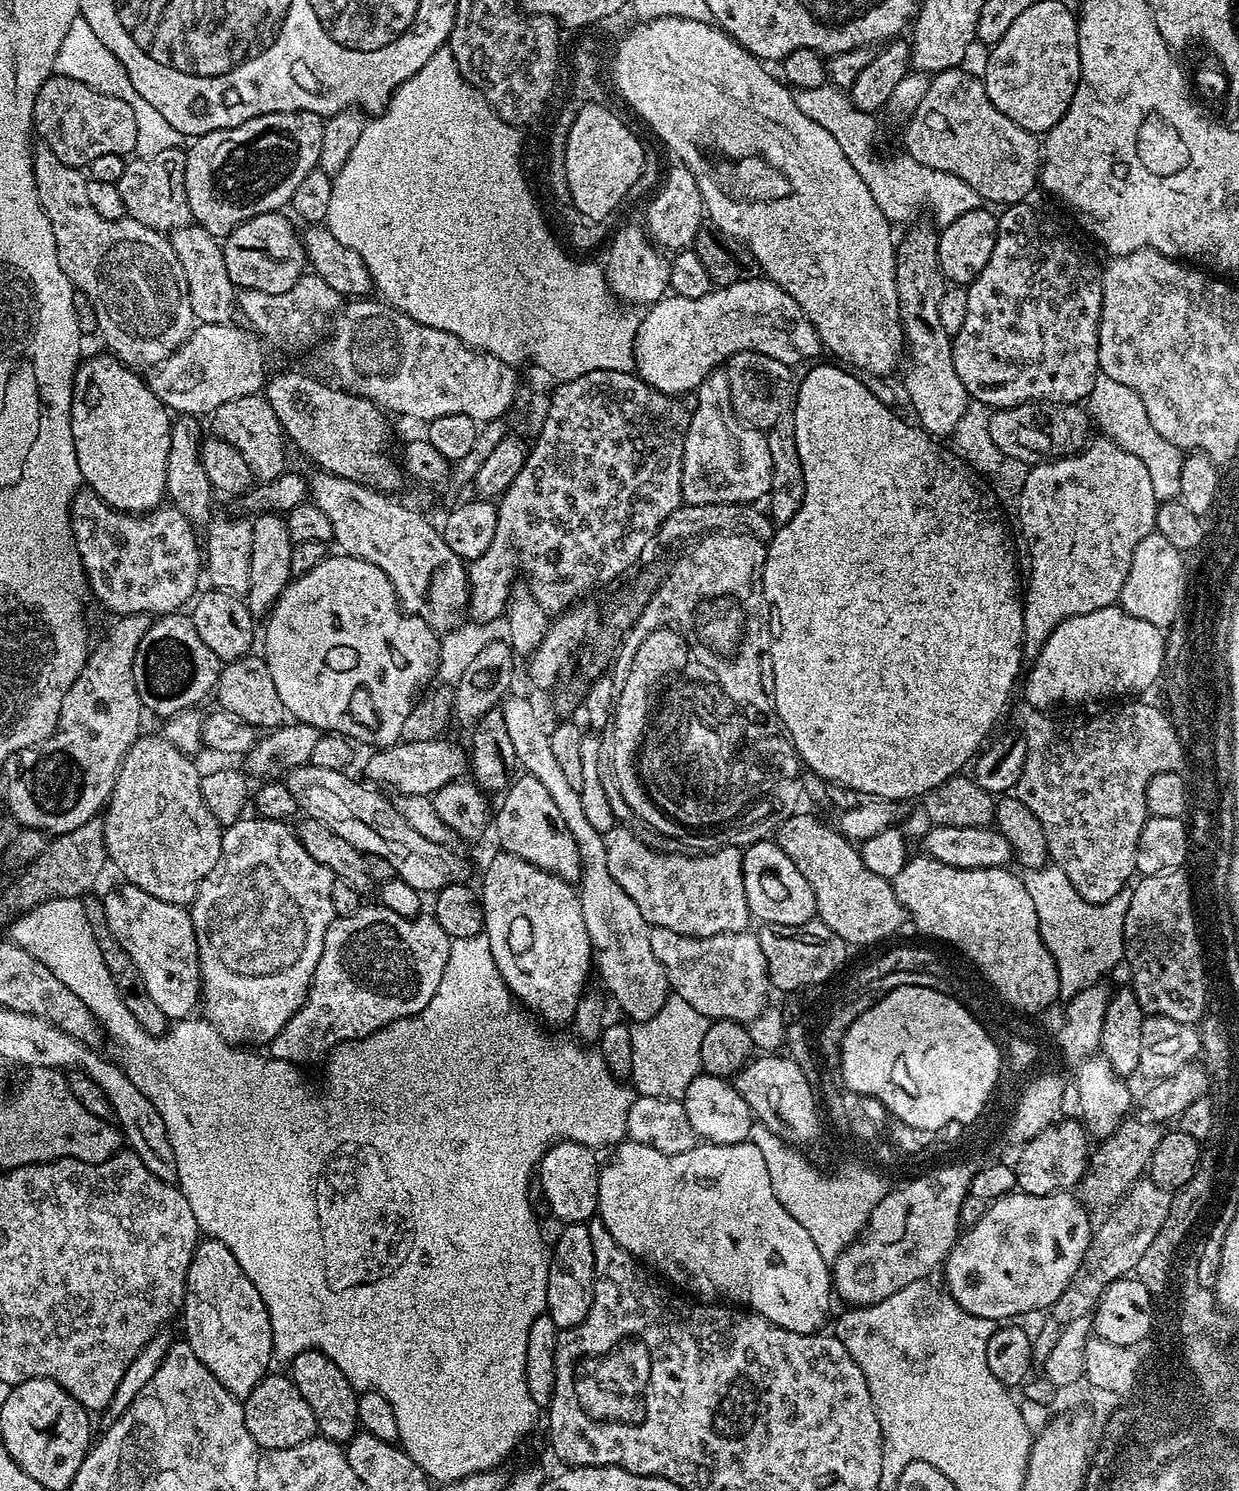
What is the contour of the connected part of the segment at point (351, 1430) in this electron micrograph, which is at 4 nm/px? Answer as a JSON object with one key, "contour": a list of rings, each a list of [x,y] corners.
{"contour":[[[306,1350],[298,1354],[290,1362],[290,1375],[294,1386],[298,1386],[298,1394],[306,1398],[306,1406],[314,1413],[317,1433],[323,1439],[347,1442],[358,1431],[358,1392],[351,1382],[334,1366],[326,1354],[318,1350]]]}

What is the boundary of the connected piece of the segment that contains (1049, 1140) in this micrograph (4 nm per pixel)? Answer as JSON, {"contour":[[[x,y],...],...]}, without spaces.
{"contour":[[[1057,1119],[1032,1140],[1023,1145],[1020,1161],[1015,1161],[1016,1187],[1019,1191],[1035,1196],[1075,1189],[1090,1168],[1090,1133],[1079,1119]]]}

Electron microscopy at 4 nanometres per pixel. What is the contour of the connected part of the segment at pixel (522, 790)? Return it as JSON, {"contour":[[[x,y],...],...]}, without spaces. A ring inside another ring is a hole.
{"contour":[[[527,774],[518,776],[509,783],[503,793],[504,801],[500,809],[494,812],[499,847],[538,866],[538,870],[546,870],[569,882],[579,881],[582,862],[578,858],[578,842],[574,842],[574,834],[566,830],[566,822],[562,822],[558,806],[554,806],[550,793],[546,791],[546,786],[542,786],[542,782],[538,782],[538,778]]]}

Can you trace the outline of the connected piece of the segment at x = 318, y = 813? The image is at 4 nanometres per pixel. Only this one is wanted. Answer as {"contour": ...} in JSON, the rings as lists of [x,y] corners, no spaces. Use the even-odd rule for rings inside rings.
{"contour":[[[307,763],[289,772],[286,783],[290,794],[297,800],[299,811],[304,812],[307,819],[322,822],[322,826],[334,830],[338,838],[346,838],[346,842],[359,852],[386,858],[386,862],[394,866],[396,876],[418,893],[435,894],[446,886],[462,884],[469,879],[463,862],[451,852],[453,849],[449,845],[422,838],[422,834],[418,834],[418,830],[398,814],[395,803],[383,796],[383,791],[367,783],[359,784],[348,775],[347,771],[322,770],[322,766]]]}

